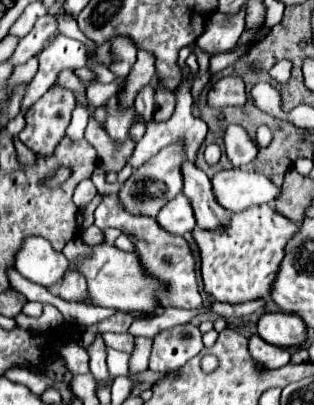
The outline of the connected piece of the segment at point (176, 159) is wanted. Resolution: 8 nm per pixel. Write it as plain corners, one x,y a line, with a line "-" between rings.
180,143
164,147
154,159
150,159
142,167
138,167
126,179
126,183
118,191
118,199
122,201
122,207
130,209
130,213
142,213
148,217
156,217
158,211
182,191
182,173
180,173
182,161
184,161
184,151
182,151

